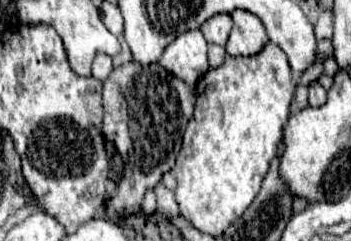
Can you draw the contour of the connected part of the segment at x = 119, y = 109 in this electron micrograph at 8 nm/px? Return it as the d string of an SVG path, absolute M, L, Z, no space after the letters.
M130 61L114 69L104 81L104 137L112 141L124 159L124 177L118 191L106 203L106 217L122 223L124 215L140 211L146 189L152 189L162 175L174 167L174 143L180 143L182 131L194 111L194 87L170 75L164 67L140 67Z

